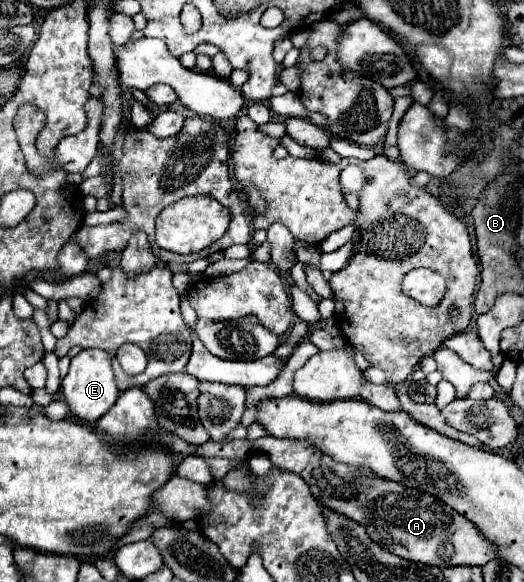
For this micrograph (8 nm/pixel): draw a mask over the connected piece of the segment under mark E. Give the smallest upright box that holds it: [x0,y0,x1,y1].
[62,350,118,424]

